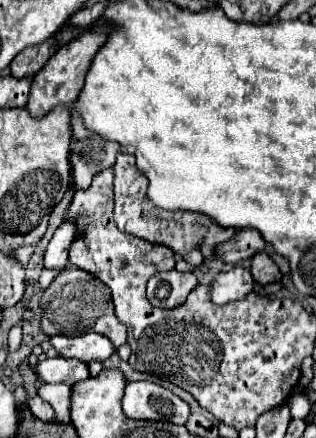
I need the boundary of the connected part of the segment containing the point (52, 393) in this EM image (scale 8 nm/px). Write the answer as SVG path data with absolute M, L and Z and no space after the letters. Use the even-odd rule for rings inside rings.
M42 384L38 388L38 396L54 408L58 422L70 422L70 386Z

